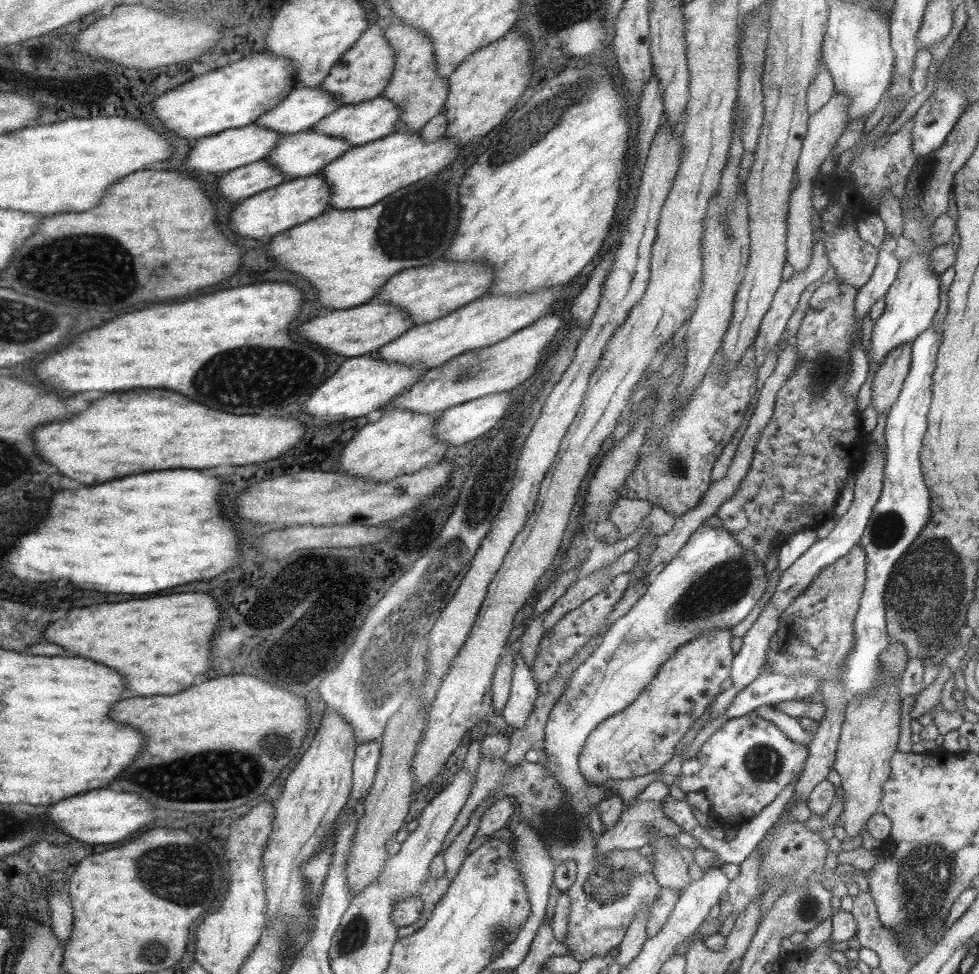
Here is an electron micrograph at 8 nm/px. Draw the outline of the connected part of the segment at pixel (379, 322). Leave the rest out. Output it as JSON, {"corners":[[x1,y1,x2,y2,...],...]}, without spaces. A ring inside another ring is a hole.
{"corners":[[370,301,354,306,353,310,333,310,325,316,313,318,311,322,305,322,301,326,301,336,323,348,329,348,339,356,351,358,361,356,365,352,377,352,379,346,401,337,411,327,411,320,403,309,383,302]]}

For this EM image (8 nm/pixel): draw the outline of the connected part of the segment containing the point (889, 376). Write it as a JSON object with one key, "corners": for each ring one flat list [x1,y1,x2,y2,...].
{"corners":[[911,341,899,345,887,353,886,360,875,371,871,389,871,405,876,416,889,410,896,402,909,370,911,360]]}

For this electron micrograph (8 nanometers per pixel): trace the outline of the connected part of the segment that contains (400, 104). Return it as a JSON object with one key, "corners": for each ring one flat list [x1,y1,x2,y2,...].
{"corners":[[401,22,389,23,382,33,394,50,395,62,390,82,379,96,391,99,400,110,395,131,422,130,423,125,445,108,449,89,447,78,439,77,431,39,421,29]]}

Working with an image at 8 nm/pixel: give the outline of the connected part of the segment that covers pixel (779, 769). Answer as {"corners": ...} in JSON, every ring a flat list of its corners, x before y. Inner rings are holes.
{"corners":[[751,711,729,719,705,740,695,758,701,765,693,776,679,776,680,795,703,792,711,811,724,823,739,828,748,819,765,809,791,782,801,774,809,754,806,746,791,742,771,721]]}

